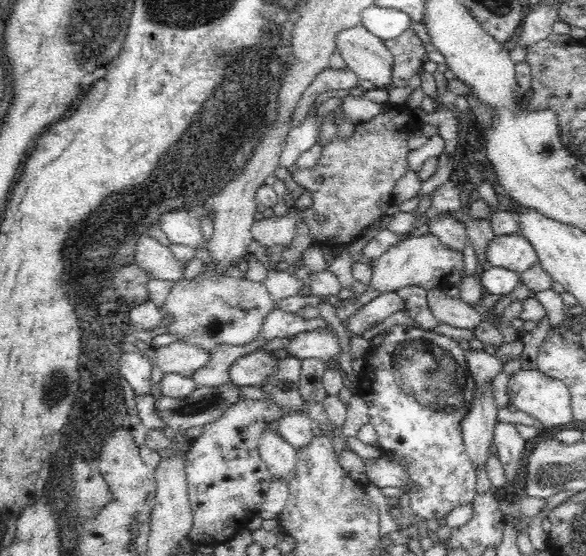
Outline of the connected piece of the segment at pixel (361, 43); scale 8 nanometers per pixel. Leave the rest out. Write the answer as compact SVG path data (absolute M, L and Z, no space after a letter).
M361 23L345 29L337 38L337 51L359 79L369 82L379 89L392 83L393 56L385 41L365 30Z

